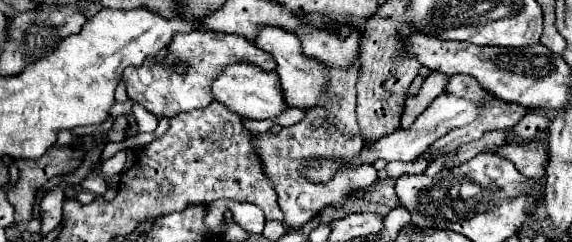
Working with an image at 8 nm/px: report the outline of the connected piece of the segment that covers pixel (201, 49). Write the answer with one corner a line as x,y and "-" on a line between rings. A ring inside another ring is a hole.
195,29
191,33
175,33
173,41
167,45
165,59
157,61
155,57
147,57
141,67
127,67
123,71
123,81
127,85
129,99
143,105
157,119
171,119
183,111
205,109
207,103
213,101
211,85
215,81
215,75
219,75
225,67
243,61
251,61
265,71
275,69
275,59
271,59
271,55
255,47
251,41
239,35
219,35
213,31
-
179,63
185,65
183,73
175,71

